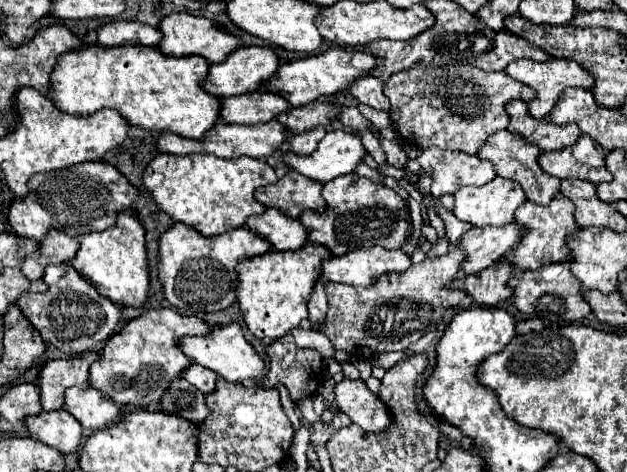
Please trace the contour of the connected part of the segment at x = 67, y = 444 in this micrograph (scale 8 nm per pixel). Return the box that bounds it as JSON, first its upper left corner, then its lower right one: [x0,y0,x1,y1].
[26,410,82,454]

